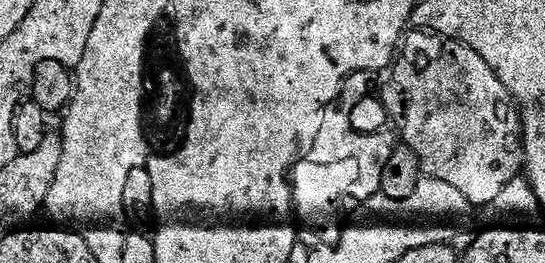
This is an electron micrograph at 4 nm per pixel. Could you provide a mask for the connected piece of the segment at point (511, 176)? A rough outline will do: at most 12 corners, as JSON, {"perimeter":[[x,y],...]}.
{"perimeter":[[412,33],[403,141],[476,206],[524,170],[524,123],[475,48]]}

